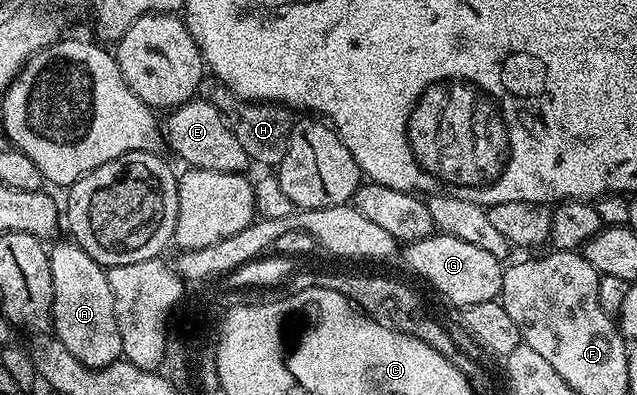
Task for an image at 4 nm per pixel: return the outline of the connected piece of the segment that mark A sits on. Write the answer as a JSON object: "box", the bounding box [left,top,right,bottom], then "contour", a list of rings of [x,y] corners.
{"box":[49,239,123,369],"contour":[[[66,239],[51,246],[49,261],[51,282],[54,284],[51,326],[55,338],[84,366],[104,369],[112,365],[123,353],[114,315],[113,291],[105,268],[90,259],[80,245]]]}

